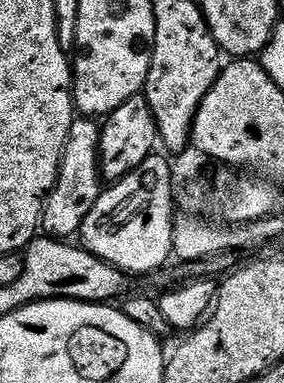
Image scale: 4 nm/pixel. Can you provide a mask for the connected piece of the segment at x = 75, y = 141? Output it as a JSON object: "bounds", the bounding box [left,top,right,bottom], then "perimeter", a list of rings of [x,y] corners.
{"bounds":[42,115,100,237],"perimeter":[[[80,115],[72,119],[69,126],[67,141],[59,159],[59,173],[43,204],[42,231],[50,237],[74,237],[79,231],[81,222],[85,222],[85,214],[89,214],[89,206],[97,202],[100,191],[99,124],[92,117]]]}

